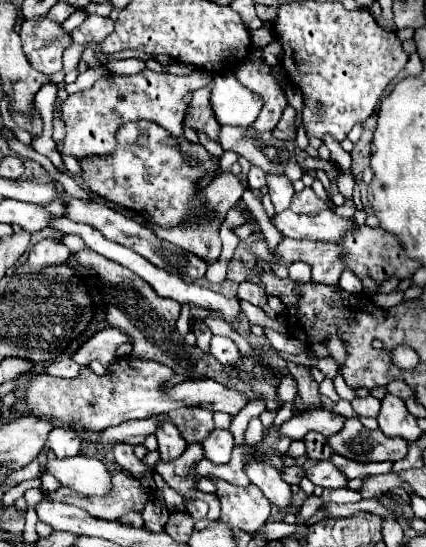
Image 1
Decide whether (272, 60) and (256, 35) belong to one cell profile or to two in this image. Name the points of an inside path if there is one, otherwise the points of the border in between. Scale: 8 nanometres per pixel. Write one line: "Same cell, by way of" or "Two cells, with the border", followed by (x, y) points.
Two cells, with the border (261, 49), (265, 48), (265, 46), (267, 46), (269, 42), (272, 42), (276, 37)

